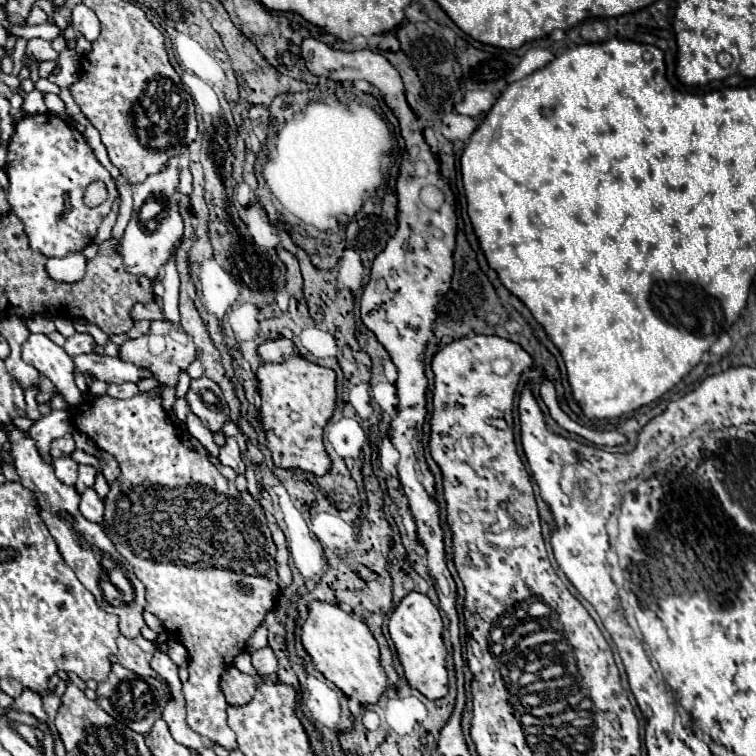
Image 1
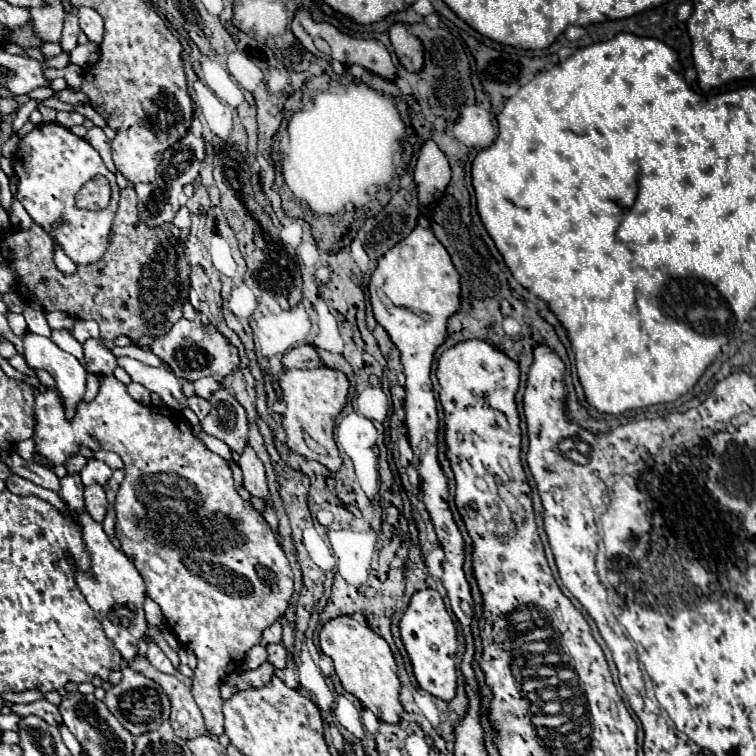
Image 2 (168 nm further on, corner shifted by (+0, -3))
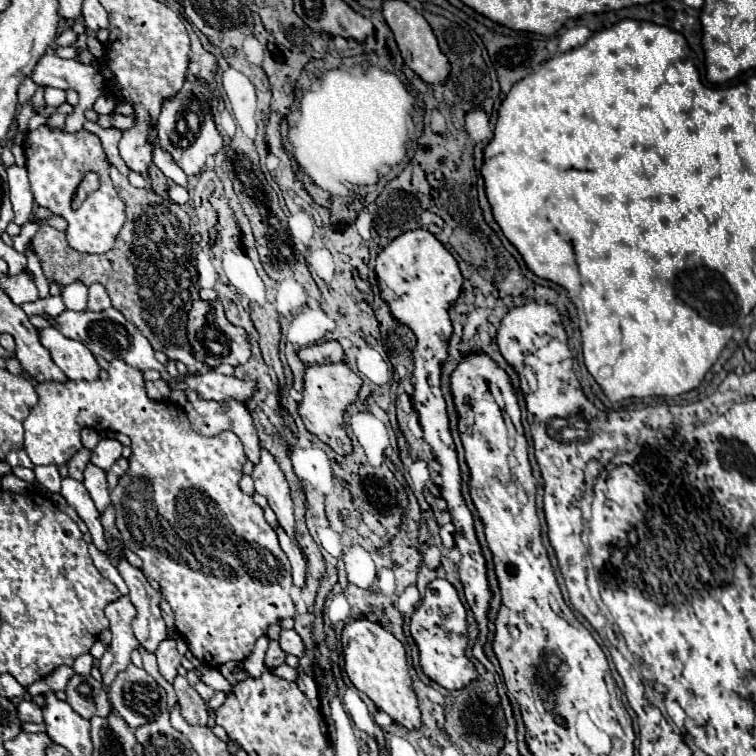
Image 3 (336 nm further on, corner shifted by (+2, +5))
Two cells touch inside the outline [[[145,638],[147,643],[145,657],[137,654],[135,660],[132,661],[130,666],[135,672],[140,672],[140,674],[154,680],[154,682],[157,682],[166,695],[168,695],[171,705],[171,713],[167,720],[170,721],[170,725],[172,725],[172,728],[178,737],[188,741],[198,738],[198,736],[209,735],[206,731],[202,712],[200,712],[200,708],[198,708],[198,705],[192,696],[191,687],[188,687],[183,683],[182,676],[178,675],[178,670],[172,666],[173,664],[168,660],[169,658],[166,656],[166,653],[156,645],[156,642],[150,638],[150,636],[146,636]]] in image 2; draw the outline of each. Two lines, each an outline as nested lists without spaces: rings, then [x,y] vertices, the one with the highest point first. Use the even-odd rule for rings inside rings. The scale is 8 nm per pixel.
[[[146,636],[145,638],[147,643],[145,658],[148,660],[148,663],[152,664],[152,667],[156,668],[159,672],[177,675],[178,670],[172,666],[173,664],[168,660],[169,658],[166,656],[166,653],[156,645],[156,642],[150,636]]]
[[[139,654],[136,655],[130,666],[135,672],[140,672],[157,682],[168,695],[171,713],[167,720],[170,721],[170,725],[178,737],[188,741],[198,738],[198,736],[209,735],[202,712],[192,696],[191,687],[183,683],[182,676],[159,672]]]

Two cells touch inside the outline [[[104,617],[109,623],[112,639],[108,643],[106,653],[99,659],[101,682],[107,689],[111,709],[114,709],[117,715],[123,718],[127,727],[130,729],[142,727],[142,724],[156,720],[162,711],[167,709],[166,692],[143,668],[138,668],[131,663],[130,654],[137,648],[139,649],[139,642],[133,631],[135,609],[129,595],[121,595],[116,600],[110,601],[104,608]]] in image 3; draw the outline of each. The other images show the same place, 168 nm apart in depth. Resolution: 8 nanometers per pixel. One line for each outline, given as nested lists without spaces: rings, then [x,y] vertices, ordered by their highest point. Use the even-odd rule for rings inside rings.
[[[121,595],[116,600],[110,601],[104,608],[104,617],[107,618],[110,632],[112,632],[109,647],[99,659],[101,682],[107,688],[117,674],[126,670],[126,667],[131,664],[130,654],[139,649],[139,642],[133,631],[135,609],[129,595]]]
[[[132,663],[106,689],[111,709],[130,729],[156,720],[168,707],[164,688]]]

